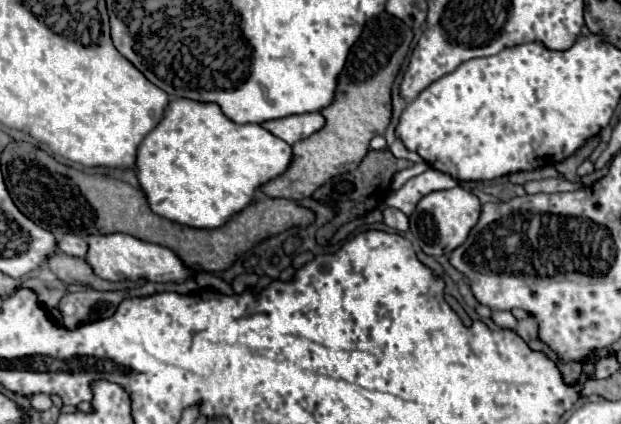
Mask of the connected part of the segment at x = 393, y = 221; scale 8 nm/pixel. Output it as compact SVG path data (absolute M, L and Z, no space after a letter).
M384 208L384 224L398 232L408 232L408 218L396 208Z

